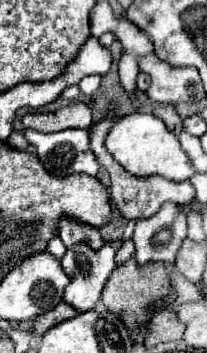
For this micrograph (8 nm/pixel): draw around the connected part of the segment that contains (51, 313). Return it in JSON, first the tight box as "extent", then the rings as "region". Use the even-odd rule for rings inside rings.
{"extent":[34,302,76,336],"region":[[[60,302],[58,306],[54,306],[52,310],[48,310],[46,314],[42,314],[40,318],[36,318],[36,324],[34,324],[34,332],[38,336],[42,336],[44,332],[48,332],[50,328],[54,328],[56,324],[64,322],[64,320],[70,320],[76,316],[76,310],[72,310],[66,302]]]}

